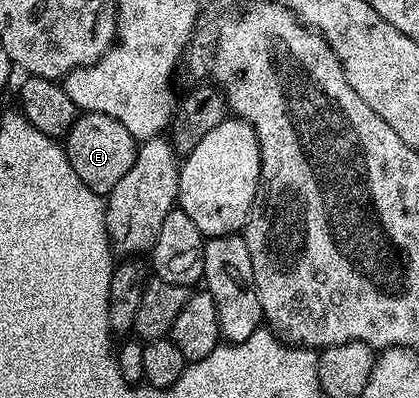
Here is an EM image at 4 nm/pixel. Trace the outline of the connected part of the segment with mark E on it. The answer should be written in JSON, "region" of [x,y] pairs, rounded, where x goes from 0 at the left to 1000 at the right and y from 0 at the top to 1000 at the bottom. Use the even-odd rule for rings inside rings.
{"region":[[[191,281],[160,332],[155,372],[174,430],[184,430],[184,450],[193,450],[193,460],[227,485],[253,490],[270,480],[270,470],[279,470],[279,460],[289,460],[308,420],[317,420],[327,357],[317,339],[308,339],[308,329],[298,329],[298,319],[289,319],[289,309],[279,309],[279,299],[239,284]]]}

